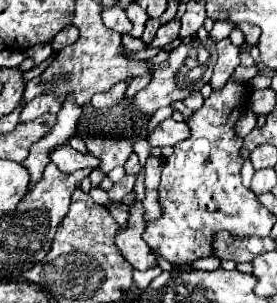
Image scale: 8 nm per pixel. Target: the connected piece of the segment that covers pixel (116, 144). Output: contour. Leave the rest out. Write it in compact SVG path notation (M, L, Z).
M87 139L87 149L91 155L99 159L99 169L107 175L111 169L123 165L127 157L133 153L131 141L127 139Z

